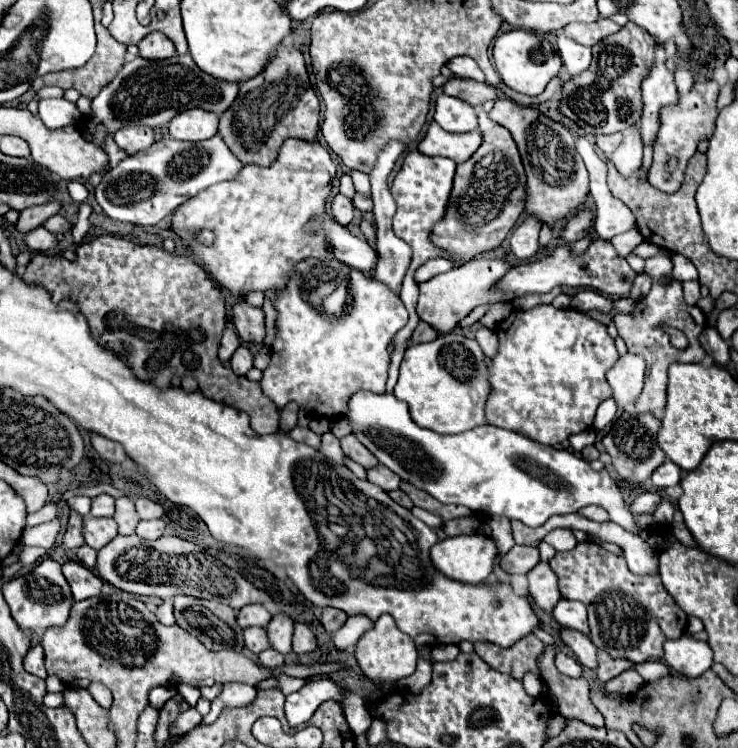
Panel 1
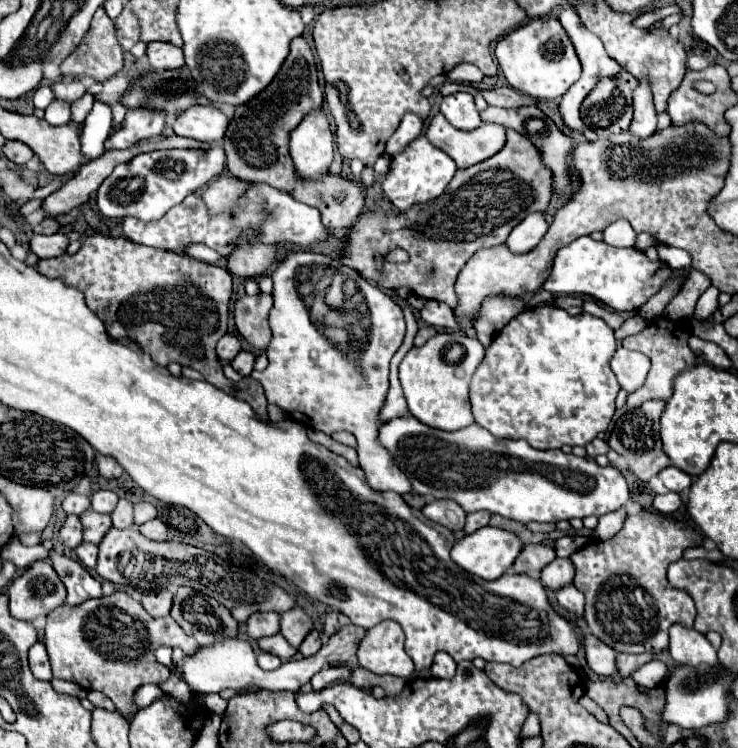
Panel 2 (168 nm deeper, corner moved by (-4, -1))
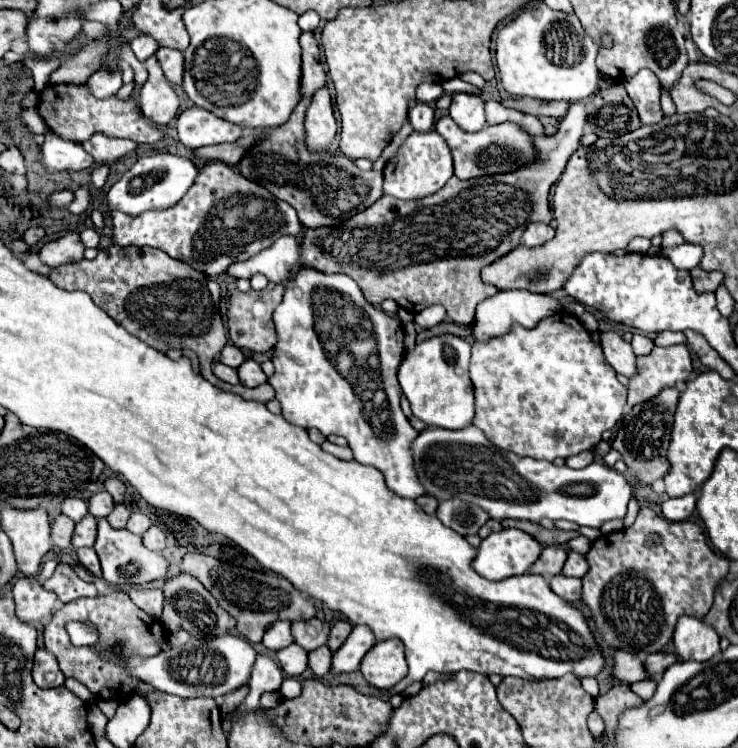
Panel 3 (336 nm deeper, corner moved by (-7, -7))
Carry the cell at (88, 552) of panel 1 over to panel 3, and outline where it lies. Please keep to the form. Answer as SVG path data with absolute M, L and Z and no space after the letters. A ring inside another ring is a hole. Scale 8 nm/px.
M76 548L76 556L78 556L78 562L80 562L92 576L102 576L100 562L98 562L98 556L96 556L94 548Z

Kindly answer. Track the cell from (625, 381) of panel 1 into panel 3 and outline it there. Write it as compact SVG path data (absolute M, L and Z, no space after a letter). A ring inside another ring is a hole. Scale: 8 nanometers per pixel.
M602 332L600 340L602 340L604 356L612 364L612 368L624 378L636 376L636 354L632 352L632 346L614 332Z

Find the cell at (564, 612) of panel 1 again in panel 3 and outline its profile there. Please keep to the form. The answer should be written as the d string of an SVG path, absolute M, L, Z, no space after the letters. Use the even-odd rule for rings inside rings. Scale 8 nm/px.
M554 576L550 582L552 592L556 592L562 600L568 604L576 604L582 600L582 582L578 578L568 578L568 576Z

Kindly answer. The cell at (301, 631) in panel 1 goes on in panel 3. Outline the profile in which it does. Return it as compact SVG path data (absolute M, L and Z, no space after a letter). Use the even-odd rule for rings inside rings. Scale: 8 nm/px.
M320 646L308 654L308 666L314 670L316 676L324 676L330 670L330 658L332 658L330 648Z

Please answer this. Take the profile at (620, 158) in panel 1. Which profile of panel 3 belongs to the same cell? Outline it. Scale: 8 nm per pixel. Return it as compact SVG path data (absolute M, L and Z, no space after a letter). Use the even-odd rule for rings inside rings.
M640 70L636 76L626 78L624 88L632 98L642 124L658 124L662 120L660 110L660 82L652 70Z

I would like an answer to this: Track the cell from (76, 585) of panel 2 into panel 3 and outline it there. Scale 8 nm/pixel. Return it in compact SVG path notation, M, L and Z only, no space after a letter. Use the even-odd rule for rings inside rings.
M58 566L56 572L44 582L44 588L50 588L52 592L58 594L60 602L72 602L78 598L96 598L98 590L92 582L80 580L72 568L68 566Z

